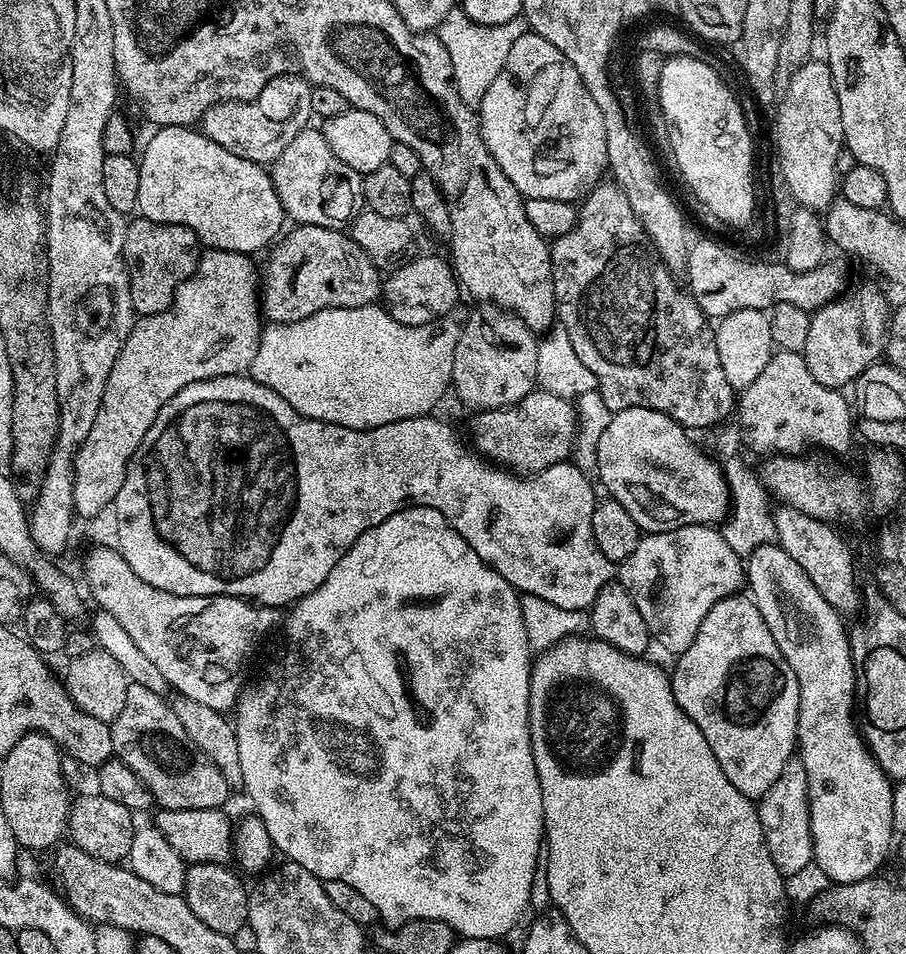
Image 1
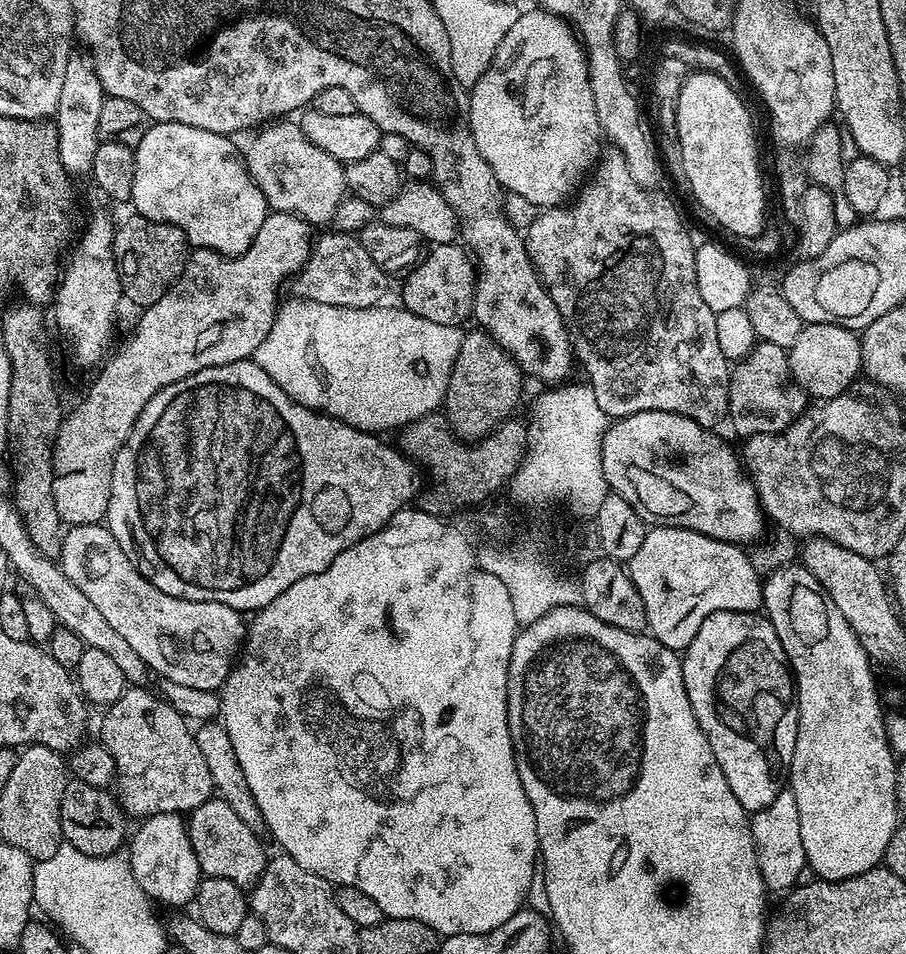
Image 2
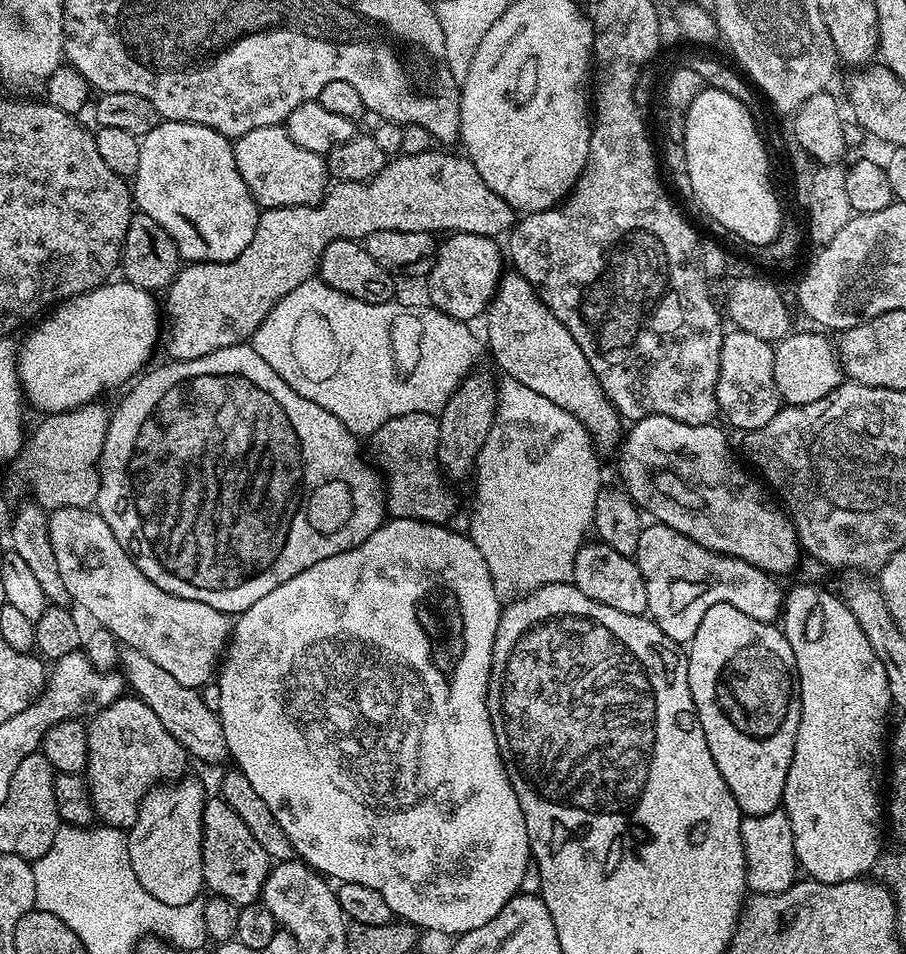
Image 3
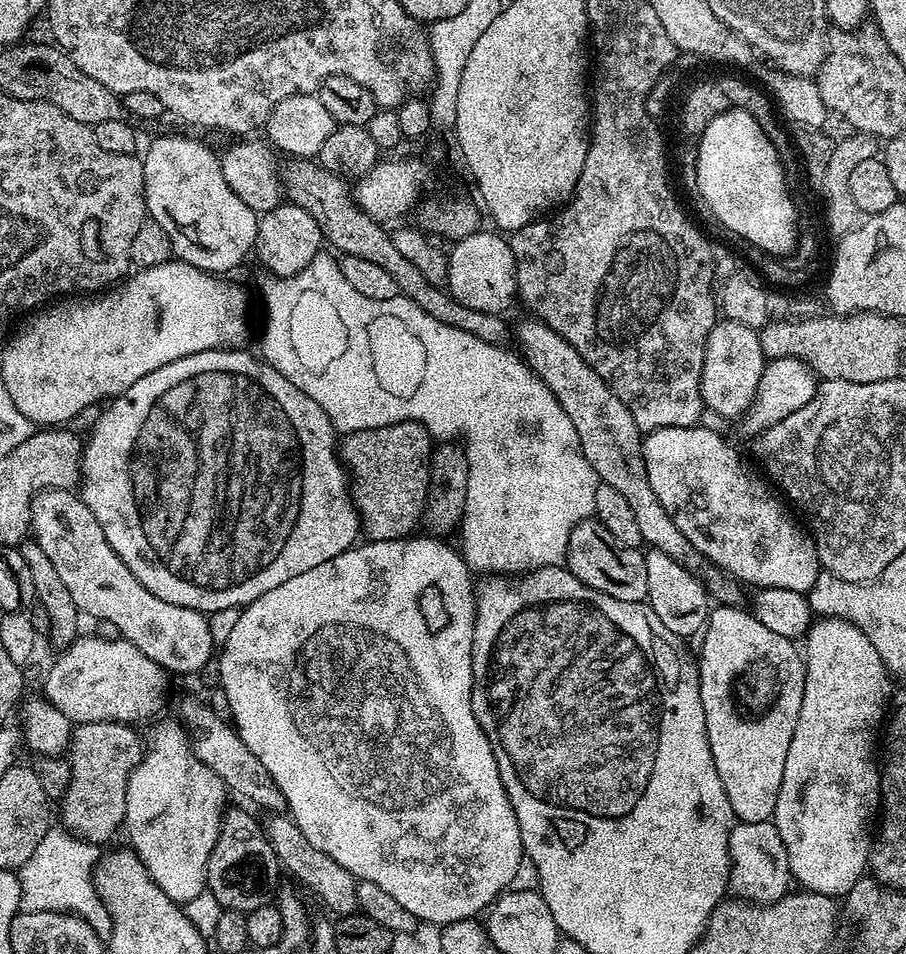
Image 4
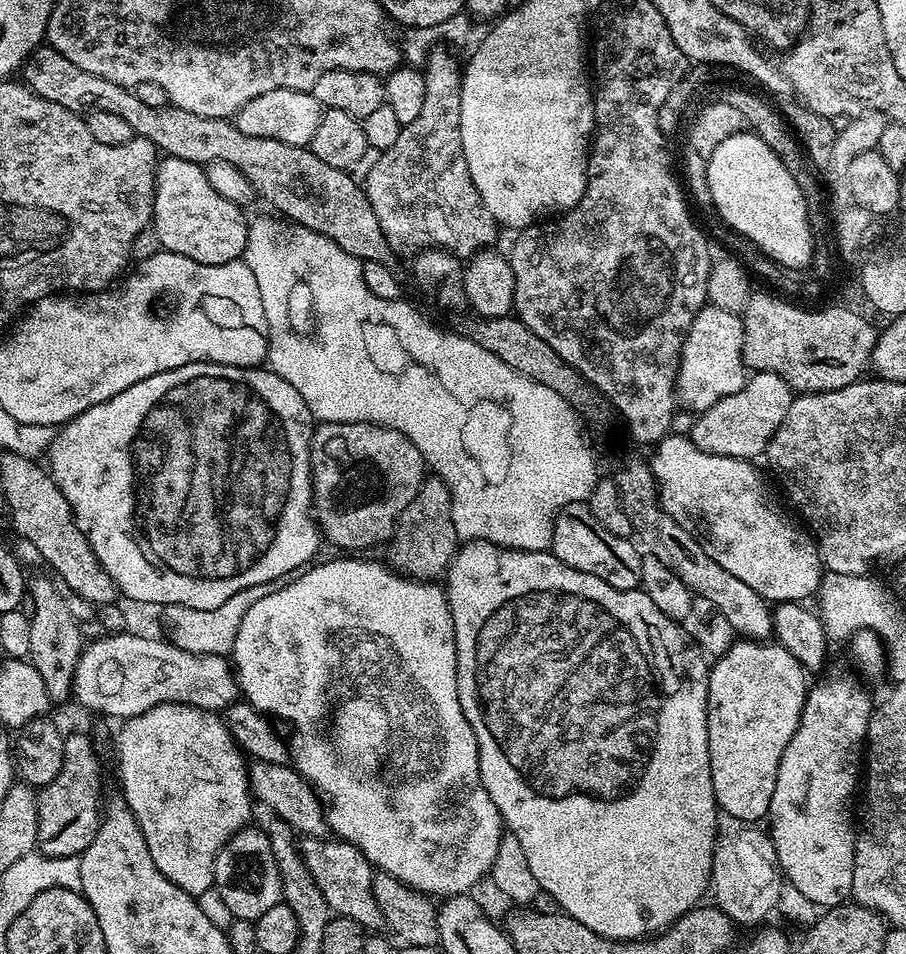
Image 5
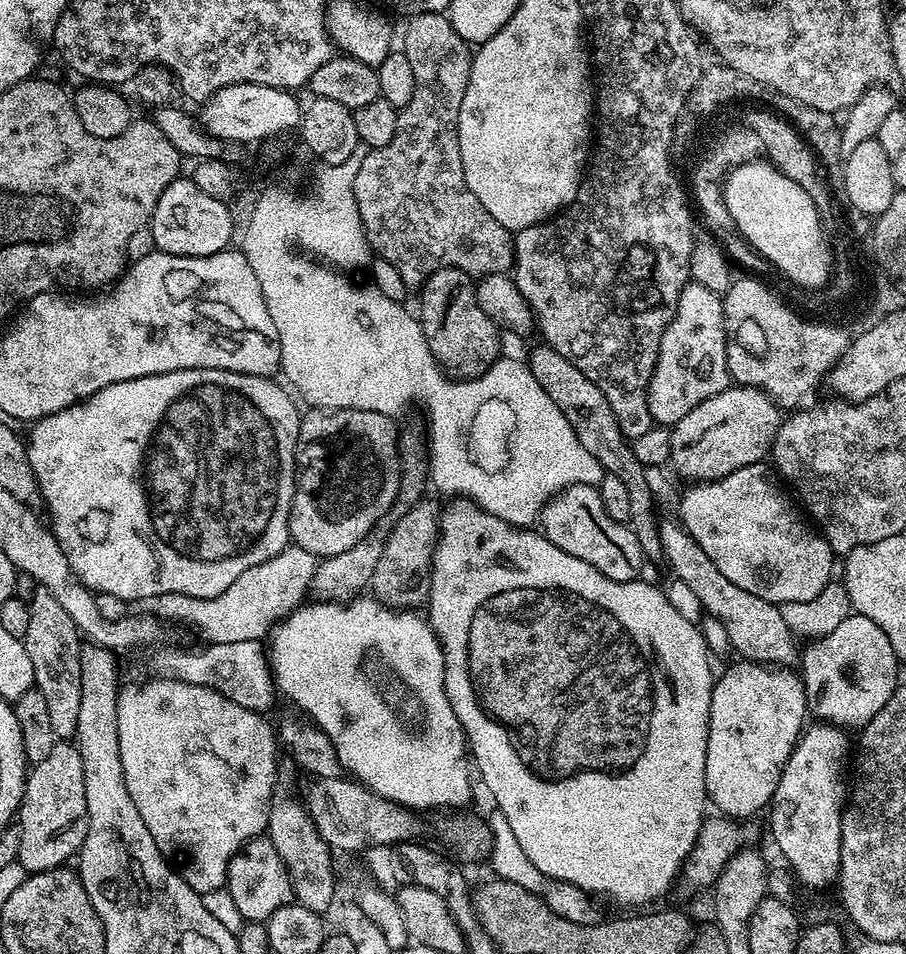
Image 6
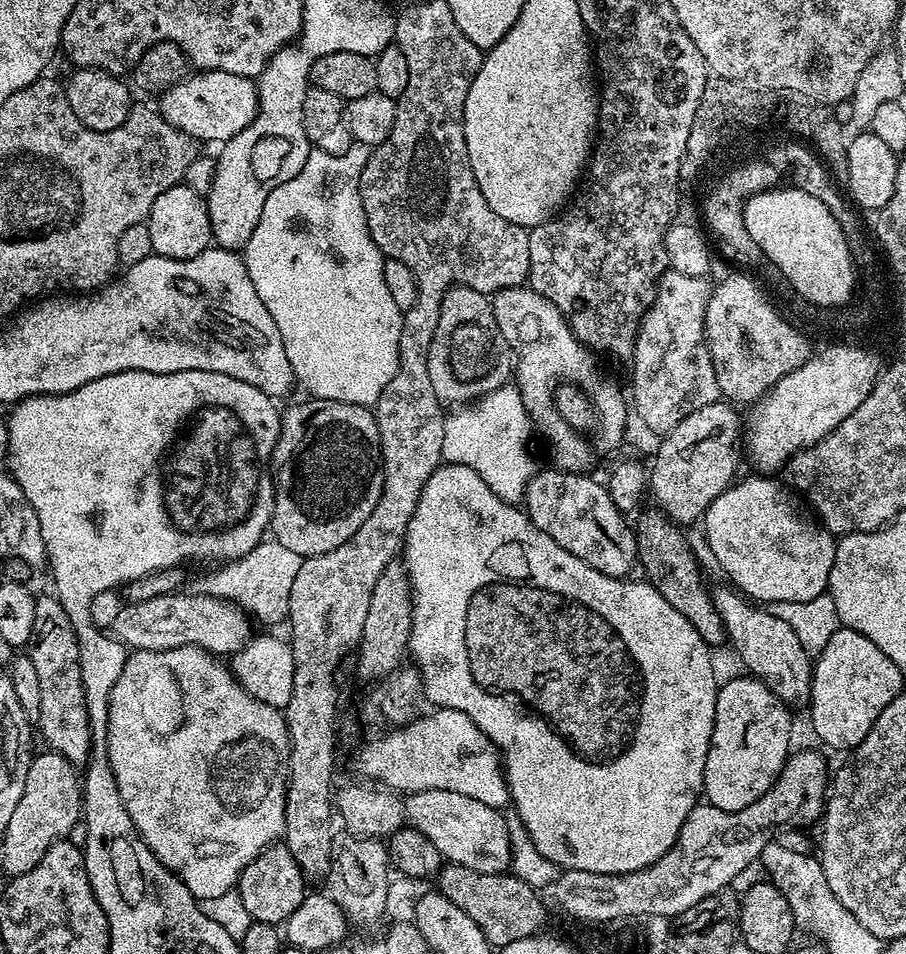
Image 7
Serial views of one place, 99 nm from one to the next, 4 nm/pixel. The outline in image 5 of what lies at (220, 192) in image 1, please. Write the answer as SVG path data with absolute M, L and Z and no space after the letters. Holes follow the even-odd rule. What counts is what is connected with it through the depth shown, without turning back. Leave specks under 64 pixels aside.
M173 156L161 159L156 169L156 197L152 207L152 224L156 229L163 251L182 254L203 264L225 264L239 260L244 255L248 241L249 221L244 220L245 209L234 202L226 202L222 194L216 193L206 179L203 167Z

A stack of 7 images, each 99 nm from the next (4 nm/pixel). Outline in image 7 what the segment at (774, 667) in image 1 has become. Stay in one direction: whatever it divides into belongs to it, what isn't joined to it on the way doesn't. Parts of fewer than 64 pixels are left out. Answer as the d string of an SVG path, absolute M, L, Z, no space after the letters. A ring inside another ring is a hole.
M743 675L719 685L714 730L706 754L703 795L707 803L722 811L745 810L766 794L779 778L793 747L793 713L788 705L782 703L761 680Z

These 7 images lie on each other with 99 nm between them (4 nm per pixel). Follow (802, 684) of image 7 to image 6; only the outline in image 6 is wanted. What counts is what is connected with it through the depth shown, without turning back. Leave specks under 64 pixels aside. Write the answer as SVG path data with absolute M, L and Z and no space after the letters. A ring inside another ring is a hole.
M679 519L660 520L660 541L664 550L663 557L668 560L672 572L696 595L696 600L705 609L707 615L713 616L726 626L729 634L731 651L737 657L750 660L754 664L767 664L782 668L792 668L801 659L801 649L797 646L798 637L780 613L779 604L766 602L766 598L758 598L758 594L750 594L750 590L742 590L742 586L734 586L714 562L706 555L706 550L694 542L694 538Z

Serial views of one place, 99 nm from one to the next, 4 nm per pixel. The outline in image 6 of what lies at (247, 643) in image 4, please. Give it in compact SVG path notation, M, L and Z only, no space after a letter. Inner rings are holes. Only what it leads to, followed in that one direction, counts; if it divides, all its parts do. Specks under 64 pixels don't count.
M360 594L355 598L347 602L315 602L316 604L310 604L310 602L304 602L299 608L295 608L291 613L283 620L281 620L274 628L272 628L270 635L266 640L266 655L268 657L269 664L272 665L272 679L276 681L276 690L281 697L284 696L292 704L297 704L302 711L305 712L307 719L311 721L315 727L320 728L325 732L326 737L333 743L334 750L337 751L337 758L340 759L340 764L343 771L347 773L351 779L361 783L364 787L368 788L374 794L378 794L383 800L389 800L391 804L399 804L401 808L407 808L409 810L417 810L416 808L444 808L440 810L460 810L463 804L468 804L472 800L472 780L474 784L474 776L470 771L470 749L468 746L468 740L464 737L464 727L458 722L458 714L454 714L454 706L450 706L450 698L446 698L446 686L444 685L444 655L442 654L442 646L440 645L440 639L436 637L436 632L431 626L431 623L419 611L416 610L397 610L394 608L388 608L384 604L381 604L375 596L371 594Z

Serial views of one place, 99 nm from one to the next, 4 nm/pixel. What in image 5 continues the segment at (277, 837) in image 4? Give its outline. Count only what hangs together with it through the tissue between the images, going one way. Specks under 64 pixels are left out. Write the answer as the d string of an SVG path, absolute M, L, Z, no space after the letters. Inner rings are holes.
M309 836L301 839L299 845L314 882L318 882L318 890L322 890L322 898L326 898L329 909L335 915L350 918L361 924L365 930L380 930L385 927L382 910L374 900L372 863L353 844L339 838Z

